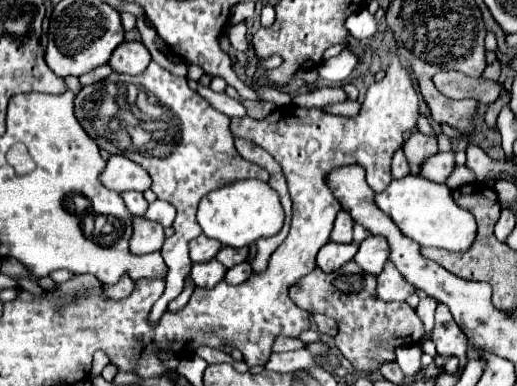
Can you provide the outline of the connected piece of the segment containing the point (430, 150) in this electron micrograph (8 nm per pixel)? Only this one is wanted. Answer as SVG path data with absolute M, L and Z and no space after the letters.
M413 131L411 137L403 145L403 151L405 151L407 161L411 165L411 173L417 175L423 159L437 153L437 137L429 137L429 135L423 135L419 131Z

